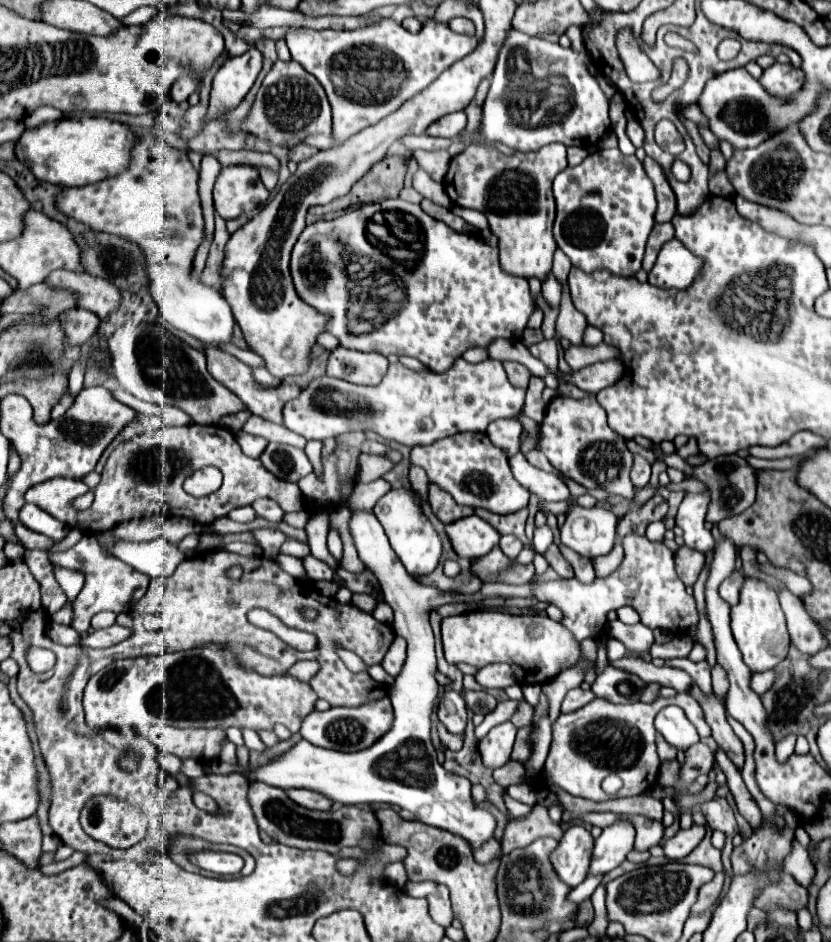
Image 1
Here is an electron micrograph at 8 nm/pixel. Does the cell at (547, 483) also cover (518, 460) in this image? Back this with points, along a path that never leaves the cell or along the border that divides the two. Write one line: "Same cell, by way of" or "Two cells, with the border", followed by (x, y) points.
Same cell, by way of (530, 477)

